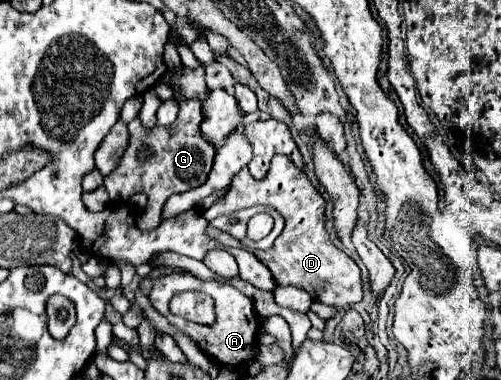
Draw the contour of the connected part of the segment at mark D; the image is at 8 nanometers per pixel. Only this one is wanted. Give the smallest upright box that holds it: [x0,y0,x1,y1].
[203,155,363,309]

